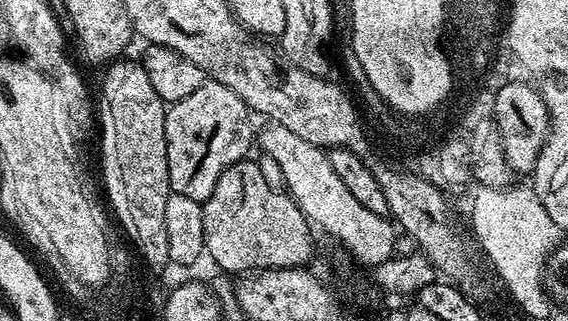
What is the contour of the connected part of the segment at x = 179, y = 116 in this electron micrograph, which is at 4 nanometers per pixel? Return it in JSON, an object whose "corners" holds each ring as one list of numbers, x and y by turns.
{"corners":[[204,81,196,93,188,93,180,101,166,108,164,133,168,145,168,181,173,194,192,197,205,203,220,181,220,173,236,161,251,154,250,143,255,142,255,128,250,128,252,111,228,85]]}

